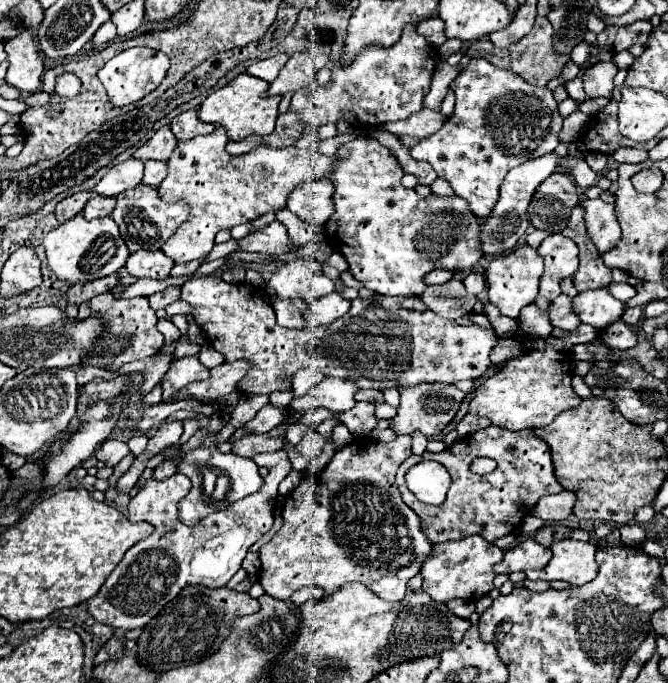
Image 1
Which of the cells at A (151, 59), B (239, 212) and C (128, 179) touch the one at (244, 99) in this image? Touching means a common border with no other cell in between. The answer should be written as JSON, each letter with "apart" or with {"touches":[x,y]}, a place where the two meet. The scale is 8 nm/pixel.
{"A":"apart","B":{"touches":[224,129]},"C":"apart"}

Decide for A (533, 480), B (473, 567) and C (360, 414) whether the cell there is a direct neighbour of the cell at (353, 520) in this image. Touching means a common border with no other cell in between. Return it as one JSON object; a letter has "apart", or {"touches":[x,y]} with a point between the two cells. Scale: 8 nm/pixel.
{"A":{"touches":[408,505]},"B":{"touches":[424,558]},"C":{"touches":[362,435]}}

